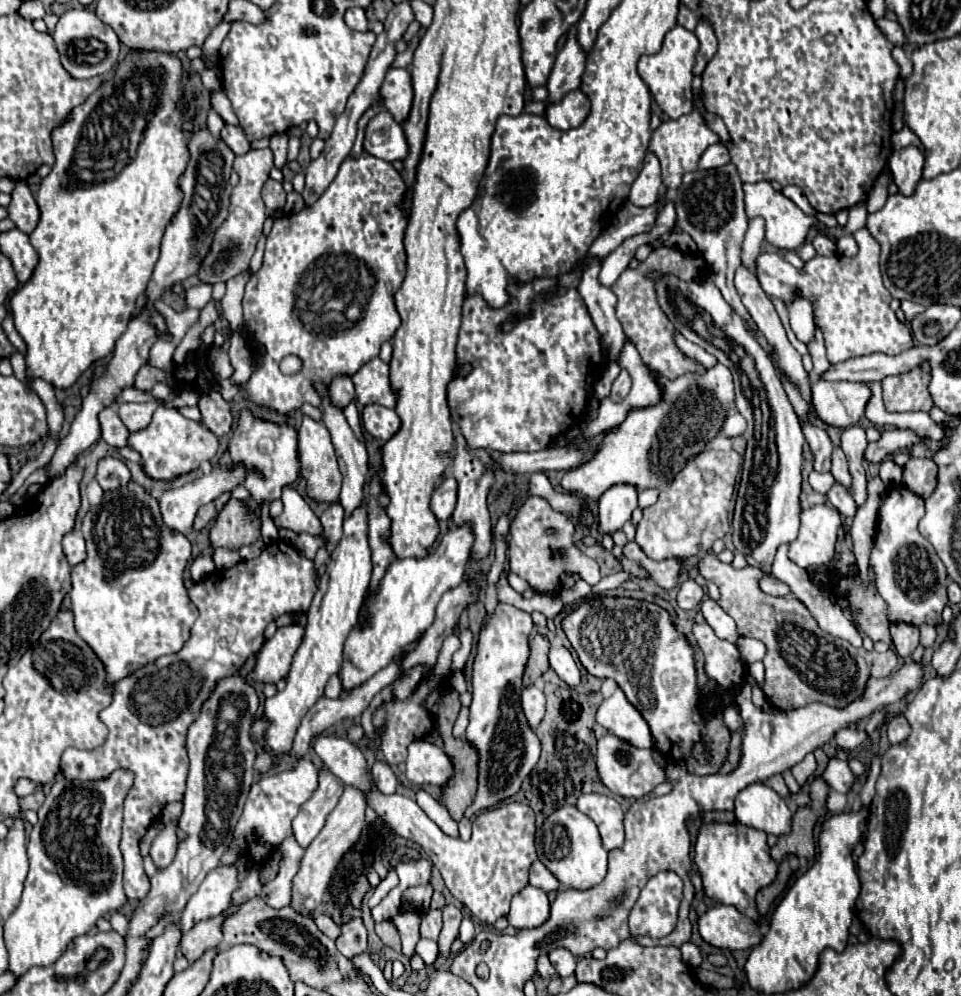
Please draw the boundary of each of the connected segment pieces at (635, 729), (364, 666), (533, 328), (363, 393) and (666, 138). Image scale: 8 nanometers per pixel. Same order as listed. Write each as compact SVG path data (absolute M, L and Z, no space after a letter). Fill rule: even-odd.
M619 687L611 697L603 699L603 703L599 705L597 723L635 747L653 747L653 737L647 721L627 701L625 693Z
M469 523L451 525L439 545L431 549L425 557L395 559L391 563L385 577L381 579L379 589L369 595L367 605L371 621L367 625L357 625L345 643L345 661L341 667L341 697L349 695L351 689L359 687L377 671L387 667L403 651L405 645L413 643L417 637L421 637L421 633L427 631L427 627L435 619L435 607L441 595L463 581L473 541L475 535Z
M539 279L527 285L511 285L511 301L503 309L491 309L481 297L467 297L463 303L463 321L457 341L457 363L469 361L473 371L467 377L453 377L449 383L451 417L461 427L467 445L473 449L491 449L499 453L513 451L539 451L545 449L559 435L581 425L585 419L587 399L593 393L593 385L605 367L601 349L601 337L595 329L587 307L577 293L569 289L561 297L545 299L547 291L555 287L555 279ZM531 311L531 317L517 321L517 325L505 333L501 323L509 321L513 313Z
M379 357L365 363L355 375L353 385L357 393L357 403L361 405L383 405L393 409L397 405L397 391L389 381L389 365Z
M695 109L691 111L689 115L683 115L679 119L667 119L663 121L655 131L653 131L653 137L651 137L651 143L649 143L649 151L661 161L661 175L663 175L663 187L669 189L669 191L675 191L679 185L681 185L681 179L685 173L691 173L691 171L697 171L697 163L699 163L699 157L701 153L713 145L713 143L719 143L719 135L713 133L701 113Z

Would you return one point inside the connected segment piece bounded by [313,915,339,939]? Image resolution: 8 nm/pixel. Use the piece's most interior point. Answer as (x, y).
(324, 923)

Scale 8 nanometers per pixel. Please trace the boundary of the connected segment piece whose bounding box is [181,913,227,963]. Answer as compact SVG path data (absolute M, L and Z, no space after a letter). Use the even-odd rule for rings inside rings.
M221 913L217 917L207 919L207 921L199 921L197 925L193 925L193 929L183 933L181 953L187 957L189 963L197 961L207 949L221 945L221 941L223 941L221 925L225 919L227 919L227 915Z

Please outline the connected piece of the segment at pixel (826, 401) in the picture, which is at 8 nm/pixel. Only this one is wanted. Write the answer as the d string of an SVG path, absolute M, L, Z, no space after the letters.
M815 381L811 385L813 405L819 419L835 427L855 425L867 407L871 389L867 383Z

